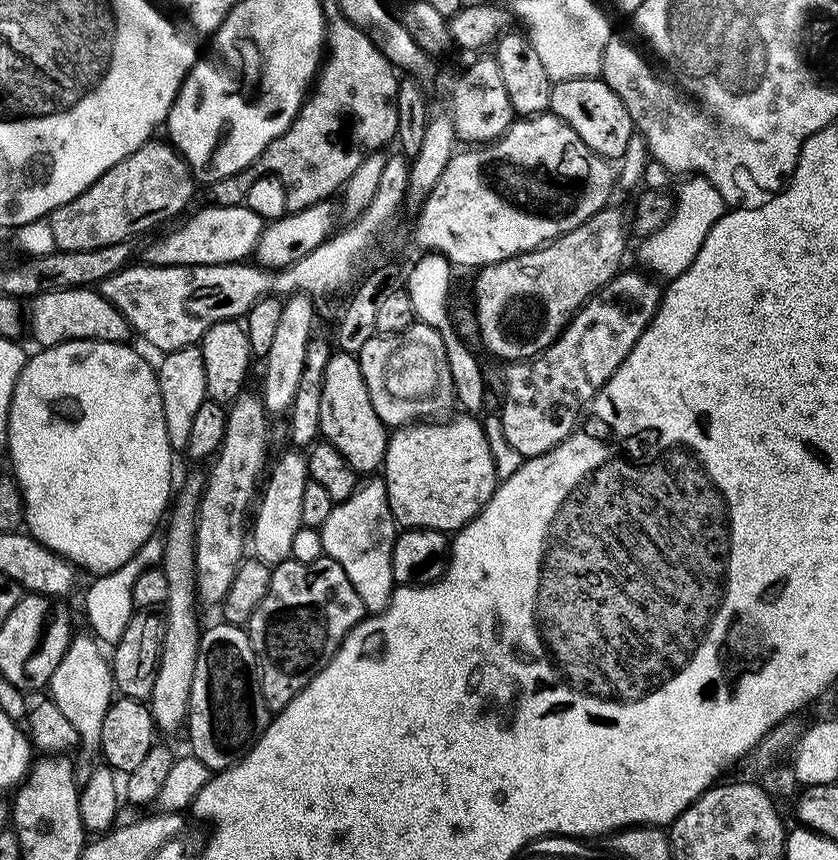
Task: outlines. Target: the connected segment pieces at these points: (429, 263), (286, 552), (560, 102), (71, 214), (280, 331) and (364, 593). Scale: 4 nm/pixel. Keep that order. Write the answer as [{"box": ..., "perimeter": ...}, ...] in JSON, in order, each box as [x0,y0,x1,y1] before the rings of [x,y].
[{"box":[404,252,487,416],"perimeter":[[[437,252],[424,254],[414,266],[408,271],[408,278],[404,287],[407,303],[410,304],[413,317],[422,324],[435,329],[444,342],[444,350],[450,366],[451,381],[455,386],[455,401],[461,404],[461,408],[467,415],[480,416],[487,409],[484,402],[486,398],[486,386],[484,374],[477,358],[468,350],[465,342],[459,334],[454,332],[450,314],[448,312],[448,292],[450,290],[451,263]]]},{"box":[250,451,310,566],"perimeter":[[[289,451],[271,465],[250,526],[250,546],[255,557],[272,566],[291,557],[292,540],[302,527],[302,496],[310,478],[307,457],[301,451]]]},{"box":[548,77,634,162],"perimeter":[[[580,77],[577,80],[553,83],[548,102],[551,115],[566,122],[586,142],[590,150],[594,150],[605,160],[612,162],[626,150],[629,138],[634,134],[634,125],[626,110],[624,100],[610,90],[610,86],[597,77]]]},{"box":[47,138,194,252],"perimeter":[[[153,138],[143,144],[134,154],[122,158],[106,174],[102,174],[78,198],[66,202],[50,213],[47,217],[49,226],[53,230],[54,242],[57,249],[62,252],[70,250],[94,250],[98,246],[110,246],[114,242],[122,242],[176,216],[192,200],[192,184],[194,177],[184,157],[172,147],[171,143]]]},{"box":[260,293,314,415],"perimeter":[[[295,293],[289,295],[279,309],[276,318],[276,330],[272,338],[271,346],[264,356],[266,366],[262,380],[260,397],[267,413],[271,415],[287,413],[292,405],[303,368],[305,366],[307,347],[312,339],[312,326],[314,324],[314,300],[313,297]]]},{"box":[318,474,398,614],"perimeter":[[[376,474],[361,479],[348,498],[333,503],[318,531],[323,555],[338,562],[338,566],[346,570],[346,578],[350,578],[354,590],[358,590],[358,598],[362,598],[365,609],[372,614],[384,611],[385,606],[392,601],[394,591],[392,551],[398,525],[391,514],[383,479]]]}]

